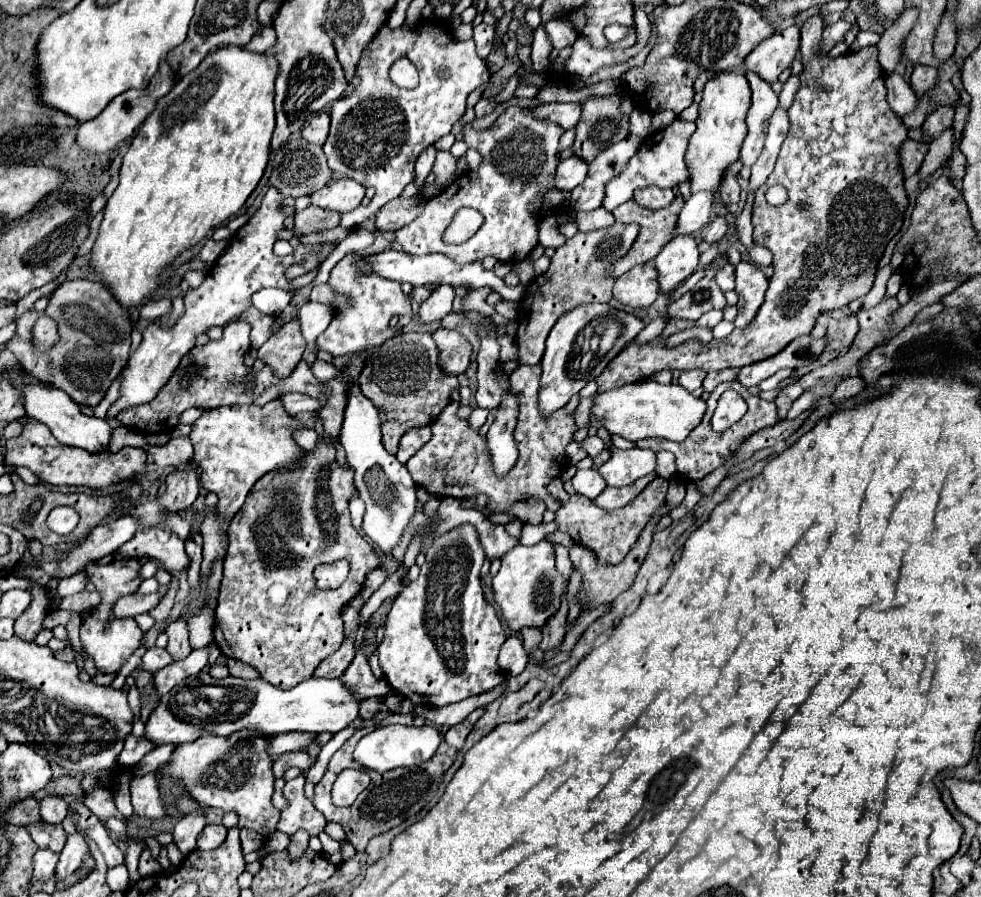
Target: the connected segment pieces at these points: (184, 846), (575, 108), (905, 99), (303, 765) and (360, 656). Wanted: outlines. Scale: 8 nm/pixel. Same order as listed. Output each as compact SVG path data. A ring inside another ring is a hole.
M199 808L197 812L185 814L181 822L173 828L173 844L179 848L183 856L197 850L197 836L205 828L205 808Z
M543 104L539 108L535 108L533 112L537 112L537 116L547 116L547 120L553 120L557 124L561 124L563 130L569 130L577 124L577 120L581 118L581 104Z
M897 72L887 74L885 78L885 86L887 86L887 102L891 106L891 110L897 116L907 116L909 112L913 112L917 108L919 98L915 96L913 88L905 82L903 76L899 76Z
M285 752L285 754L277 756L277 760L273 762L273 774L275 774L275 778L281 778L283 772L291 766L307 770L311 764L313 762L305 762L305 752Z
M363 640L355 652L351 666L343 672L341 678L345 680L345 684L349 684L349 688L357 688L357 692L361 692L361 696L365 696L365 698L385 696L389 692L389 686L387 686L387 682L373 678L367 656L369 656L369 644Z

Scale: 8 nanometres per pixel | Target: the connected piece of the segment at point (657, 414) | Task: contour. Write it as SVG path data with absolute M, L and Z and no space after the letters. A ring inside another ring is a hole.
M649 378L597 394L591 414L595 414L603 422L609 434L619 434L633 442L643 438L665 438L671 442L681 442L703 420L705 410L707 404L703 398L695 398L689 390L677 384L665 386Z

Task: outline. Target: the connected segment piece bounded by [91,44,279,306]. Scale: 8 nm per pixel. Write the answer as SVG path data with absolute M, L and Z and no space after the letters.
M223 46L215 52L211 52L209 56L205 56L205 60L201 62L201 66L189 74L185 74L175 86L173 90L157 100L155 110L149 114L149 118L141 124L137 136L133 138L127 154L123 156L123 164L121 164L121 172L119 172L119 186L115 188L113 196L109 198L107 206L105 206L105 216L103 222L99 226L99 236L95 240L93 252L91 252L91 266L93 270L99 274L99 278L109 286L111 294L117 298L117 302L121 306L137 306L141 304L145 298L151 296L151 292L159 286L159 274L165 266L169 266L173 262L173 258L187 250L189 246L195 246L201 238L205 238L205 234L209 230L213 230L215 226L227 222L231 216L235 216L239 212L239 208L245 204L245 200L249 198L249 194L255 190L255 186L259 184L267 162L269 162L269 146L271 146L271 136L275 130L275 76L279 70L279 62L275 60L275 56L267 56L267 54L259 54L259 52L249 52L245 46Z

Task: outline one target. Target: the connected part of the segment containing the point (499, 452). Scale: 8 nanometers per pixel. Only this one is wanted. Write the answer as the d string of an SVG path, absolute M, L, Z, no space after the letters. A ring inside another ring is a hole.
M507 394L501 402L497 418L493 420L487 432L489 452L493 456L497 476L505 476L505 472L509 472L509 468L513 468L513 464L517 462L517 448L513 440L515 422L517 422L517 400L515 396Z

